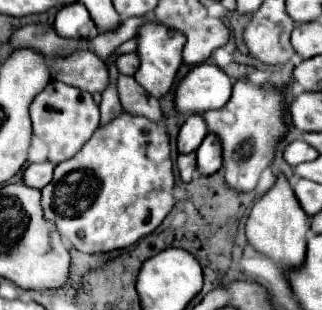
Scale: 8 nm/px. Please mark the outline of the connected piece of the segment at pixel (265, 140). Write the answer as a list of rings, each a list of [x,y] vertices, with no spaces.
[[[238,80],[234,84],[230,100],[214,112],[206,112],[204,122],[208,126],[208,132],[218,136],[222,144],[222,174],[226,186],[236,192],[252,192],[258,184],[260,174],[274,158],[276,140],[280,140],[286,132],[286,126],[282,122],[282,92],[266,90],[246,80]]]

